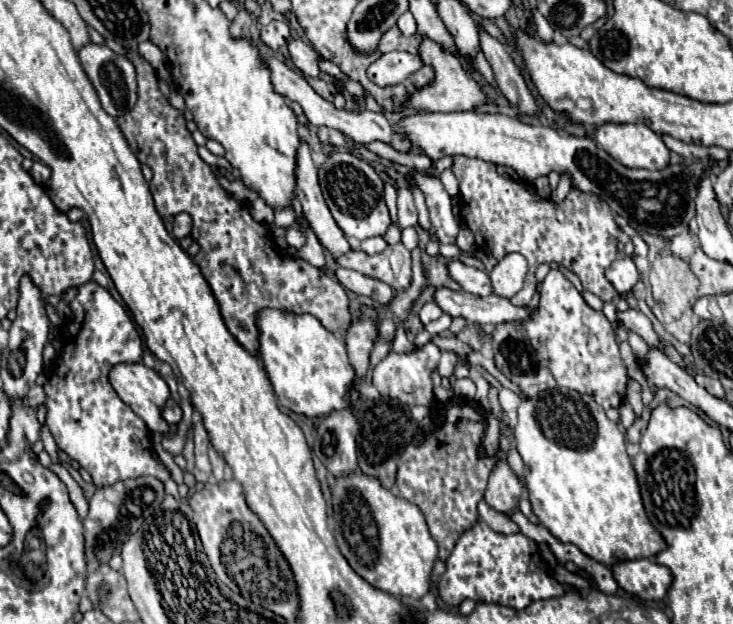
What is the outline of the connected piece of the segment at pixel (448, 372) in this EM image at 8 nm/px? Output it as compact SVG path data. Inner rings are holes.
M442 352L442 358L440 358L440 364L438 364L438 372L442 374L442 376L446 376L446 378L450 378L452 376L452 372L454 372L454 366L458 364L458 354L454 354L454 352Z

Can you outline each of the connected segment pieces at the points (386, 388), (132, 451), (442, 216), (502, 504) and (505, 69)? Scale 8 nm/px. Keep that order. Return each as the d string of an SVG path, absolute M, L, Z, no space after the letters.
M429 341L420 350L408 352L408 354L398 354L398 352L388 352L388 356L374 368L374 386L378 388L378 392L384 398L396 398L408 406L416 406L416 404L424 404L430 406L436 402L434 394L432 394L432 380L430 380L430 372L436 368L440 358L440 350L432 342Z
M94 280L78 288L76 298L70 302L70 310L72 310L72 320L66 324L64 336L62 336L62 340L70 340L70 342L64 342L64 346L60 348L60 354L54 360L54 368L50 372L48 384L44 384L46 426L50 434L54 436L60 450L64 450L70 458L74 458L82 468L90 472L96 488L112 486L116 482L124 482L124 480L140 478L140 476L152 476L166 482L170 474L156 456L148 426L130 408L126 408L126 404L120 400L120 396L116 394L116 390L112 388L108 380L108 374L116 364L142 362L142 340L130 316L110 296L110 292L102 288L100 284L96 284Z
M416 174L412 178L412 182L418 184L420 190L424 192L424 196L426 196L432 232L436 234L438 242L454 244L456 234L458 234L458 222L452 214L452 200L450 200L448 192L444 190L442 182L438 178L426 176L426 174Z
M498 460L496 468L490 474L488 488L484 492L484 502L492 510L496 510L500 514L516 512L518 510L518 502L520 502L522 488L524 486L518 482L518 478L510 470L510 466L506 462Z
M480 32L480 46L482 46L486 60L490 62L492 70L494 70L498 88L508 98L508 102L514 108L518 108L518 112L524 116L526 114L538 116L540 108L538 108L532 92L528 90L528 86L520 74L520 68L512 62L512 58L504 50L504 46L496 38L488 36L486 32Z

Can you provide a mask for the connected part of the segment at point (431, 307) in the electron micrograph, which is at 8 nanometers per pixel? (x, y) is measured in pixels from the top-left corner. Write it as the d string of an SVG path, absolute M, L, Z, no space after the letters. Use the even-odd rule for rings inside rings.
M434 302L424 304L424 308L422 308L422 312L420 312L420 320L422 320L422 322L432 322L432 320L438 320L440 316L442 316L442 310L440 310L440 306L436 306Z

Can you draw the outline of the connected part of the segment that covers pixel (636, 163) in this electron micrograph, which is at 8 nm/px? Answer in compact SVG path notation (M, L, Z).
M604 124L604 128L596 128L594 140L600 148L604 148L614 160L618 160L626 168L646 168L646 170L662 170L668 166L670 150L646 124Z

